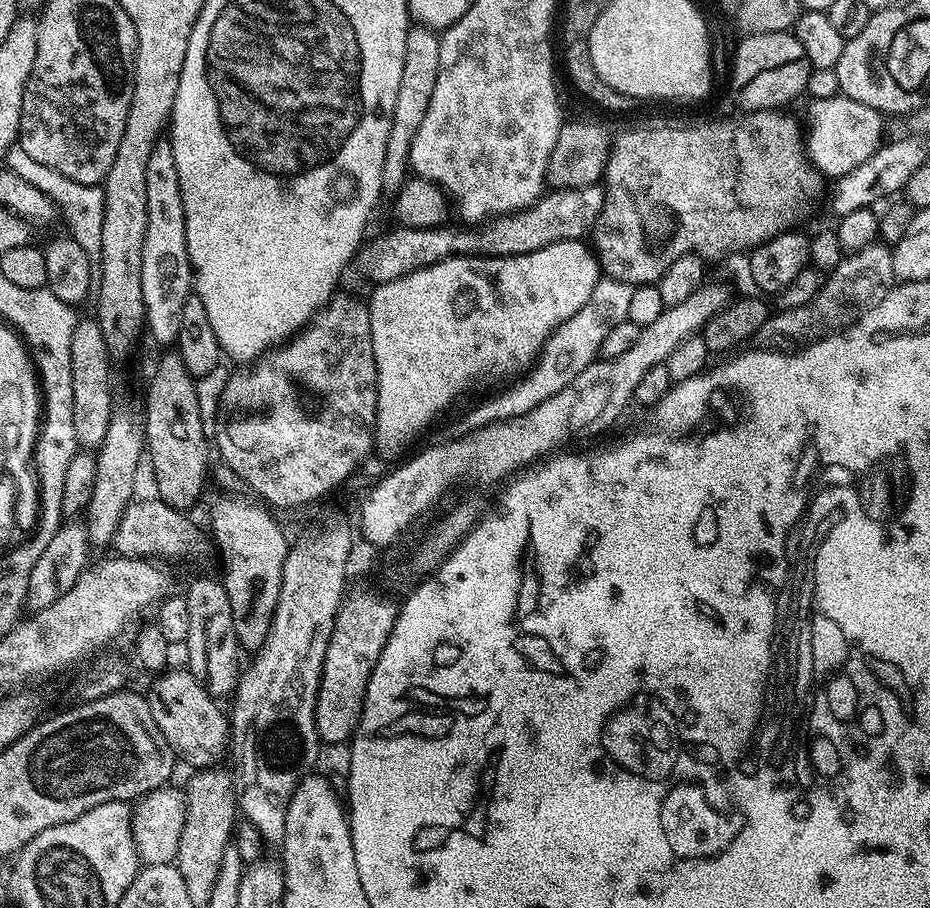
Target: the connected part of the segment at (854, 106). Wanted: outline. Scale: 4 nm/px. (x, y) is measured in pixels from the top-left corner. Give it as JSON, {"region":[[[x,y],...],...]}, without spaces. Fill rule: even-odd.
{"region":[[[837,94],[834,98],[812,100],[808,108],[808,128],[806,124],[806,159],[821,177],[839,178],[850,174],[854,166],[862,166],[880,149],[884,132],[885,117],[854,98]]]}

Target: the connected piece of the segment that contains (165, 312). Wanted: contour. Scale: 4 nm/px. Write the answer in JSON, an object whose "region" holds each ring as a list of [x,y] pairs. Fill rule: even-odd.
{"region":[[[161,138],[150,150],[150,159],[146,162],[146,234],[144,235],[144,245],[142,246],[142,298],[144,299],[144,318],[146,321],[146,332],[153,336],[160,346],[175,345],[178,338],[178,326],[182,322],[182,306],[186,306],[186,298],[194,292],[194,273],[192,263],[188,257],[188,247],[186,246],[186,214],[182,206],[182,186],[178,186],[178,166],[174,166],[174,150],[167,139]]]}

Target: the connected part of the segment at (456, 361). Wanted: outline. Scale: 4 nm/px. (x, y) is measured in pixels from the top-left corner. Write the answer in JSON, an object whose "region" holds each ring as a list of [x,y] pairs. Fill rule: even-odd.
{"region":[[[567,240],[542,246],[533,252],[517,256],[452,256],[448,260],[438,262],[434,266],[426,266],[422,270],[414,270],[414,274],[406,274],[402,278],[394,278],[394,282],[377,284],[371,290],[370,299],[370,334],[374,346],[374,362],[376,363],[376,439],[375,443],[384,448],[400,448],[419,428],[424,428],[455,396],[460,396],[479,376],[487,372],[497,372],[500,376],[515,377],[523,373],[533,363],[538,353],[556,328],[566,322],[571,315],[578,313],[594,291],[595,284],[602,279],[600,264],[596,261],[595,251],[584,240]]]}

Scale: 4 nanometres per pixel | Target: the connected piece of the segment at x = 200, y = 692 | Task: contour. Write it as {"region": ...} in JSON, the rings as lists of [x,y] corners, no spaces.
{"region":[[[169,667],[167,670],[151,677],[152,685],[146,691],[146,699],[150,706],[150,714],[154,714],[156,728],[162,730],[162,738],[166,738],[172,751],[181,761],[193,764],[199,770],[217,763],[216,756],[229,751],[230,720],[219,708],[217,701],[208,689],[187,667]]]}

